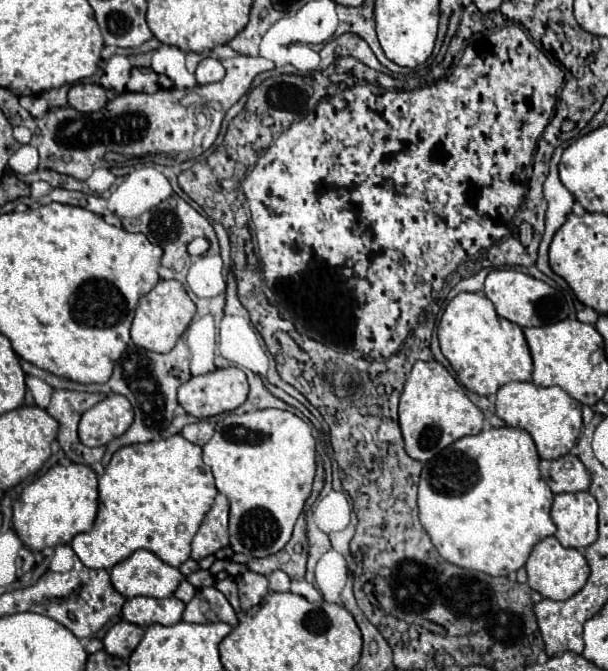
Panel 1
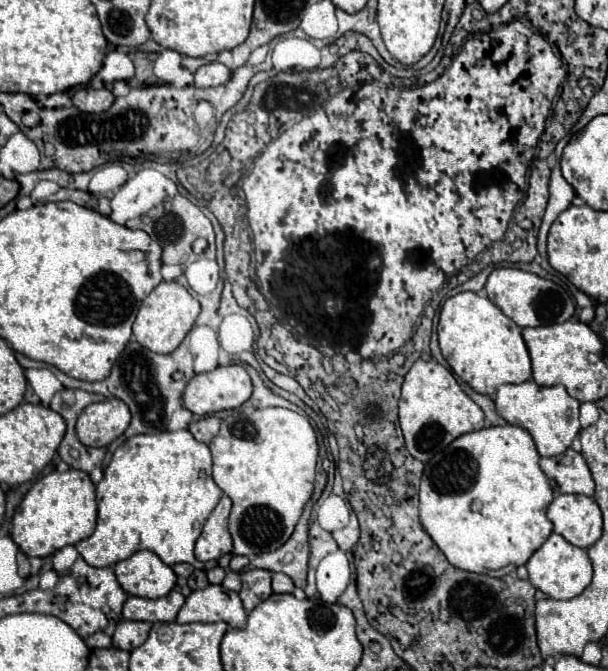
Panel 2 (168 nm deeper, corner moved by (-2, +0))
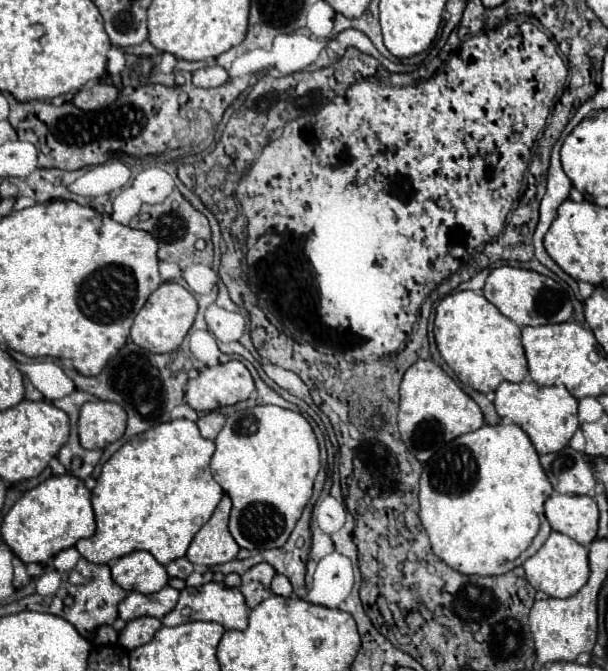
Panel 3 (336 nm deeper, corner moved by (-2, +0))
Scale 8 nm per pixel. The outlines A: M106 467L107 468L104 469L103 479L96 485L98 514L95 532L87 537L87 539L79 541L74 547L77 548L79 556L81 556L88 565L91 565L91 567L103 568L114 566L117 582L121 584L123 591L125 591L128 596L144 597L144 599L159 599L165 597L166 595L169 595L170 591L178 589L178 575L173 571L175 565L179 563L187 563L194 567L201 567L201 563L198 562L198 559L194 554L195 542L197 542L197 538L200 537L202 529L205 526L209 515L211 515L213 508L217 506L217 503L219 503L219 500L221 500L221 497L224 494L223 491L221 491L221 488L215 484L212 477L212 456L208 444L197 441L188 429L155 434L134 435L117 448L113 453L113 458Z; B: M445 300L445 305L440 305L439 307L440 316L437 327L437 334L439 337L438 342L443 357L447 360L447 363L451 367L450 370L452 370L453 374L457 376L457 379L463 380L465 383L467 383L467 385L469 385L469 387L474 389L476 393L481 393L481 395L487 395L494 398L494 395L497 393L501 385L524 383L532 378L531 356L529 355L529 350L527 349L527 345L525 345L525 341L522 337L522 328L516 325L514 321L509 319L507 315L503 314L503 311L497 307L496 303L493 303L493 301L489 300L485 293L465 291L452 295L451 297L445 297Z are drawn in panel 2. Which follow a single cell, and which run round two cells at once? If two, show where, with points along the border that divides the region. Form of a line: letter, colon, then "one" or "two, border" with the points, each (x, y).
A: two, border (113, 565), (137, 550), (148, 549), (152, 550), (172, 568)
B: one

